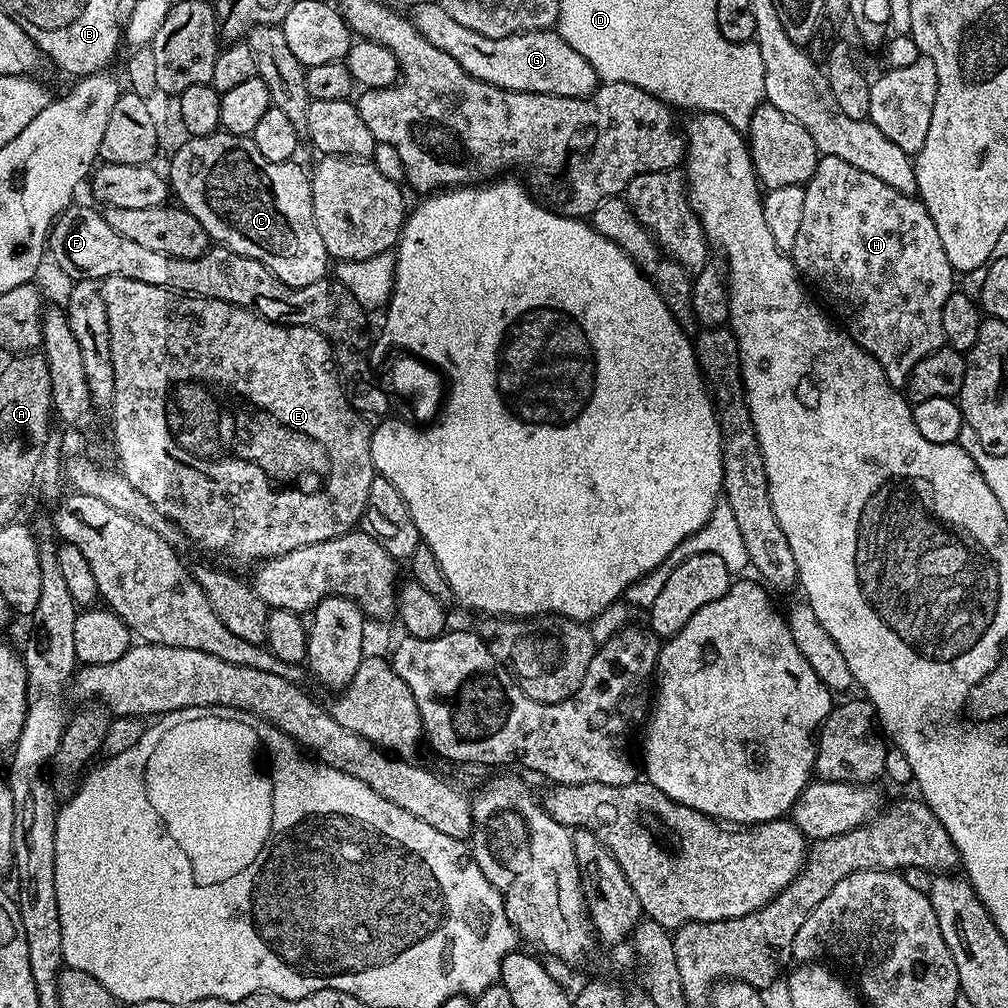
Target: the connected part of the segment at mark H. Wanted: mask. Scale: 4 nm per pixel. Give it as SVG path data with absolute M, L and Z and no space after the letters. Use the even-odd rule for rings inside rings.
M833 156L820 157L814 174L804 185L804 193L806 203L802 210L802 223L798 229L798 238L794 238L794 246L790 253L797 272L813 289L816 287L820 291L819 299L829 309L832 307L836 311L835 319L837 321L844 320L843 327L848 335L855 344L862 346L862 350L866 350L875 358L878 366L882 366L889 382L894 387L903 389L907 385L914 366L918 366L918 362L922 362L922 358L926 358L926 354L945 347L942 334L942 306L946 306L946 298L950 298L950 294L954 291L954 284L952 284L954 273L946 258L946 250L942 250L942 238L938 238L938 230L934 230L934 222L926 210L924 201L916 196L902 194L898 190L894 190L894 186L882 182L882 178L874 178L874 174L866 174L866 170L858 170L858 166L850 166L850 162L842 162L842 158Z

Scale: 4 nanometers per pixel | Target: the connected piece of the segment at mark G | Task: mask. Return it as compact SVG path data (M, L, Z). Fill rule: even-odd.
M438 2L424 4L420 17L414 23L420 33L438 50L450 54L474 78L515 92L537 92L578 98L588 96L598 87L598 77L594 66L574 50L574 46L561 38L559 32L523 32L510 34L506 38L486 38L474 30L466 30L459 22L454 22Z

